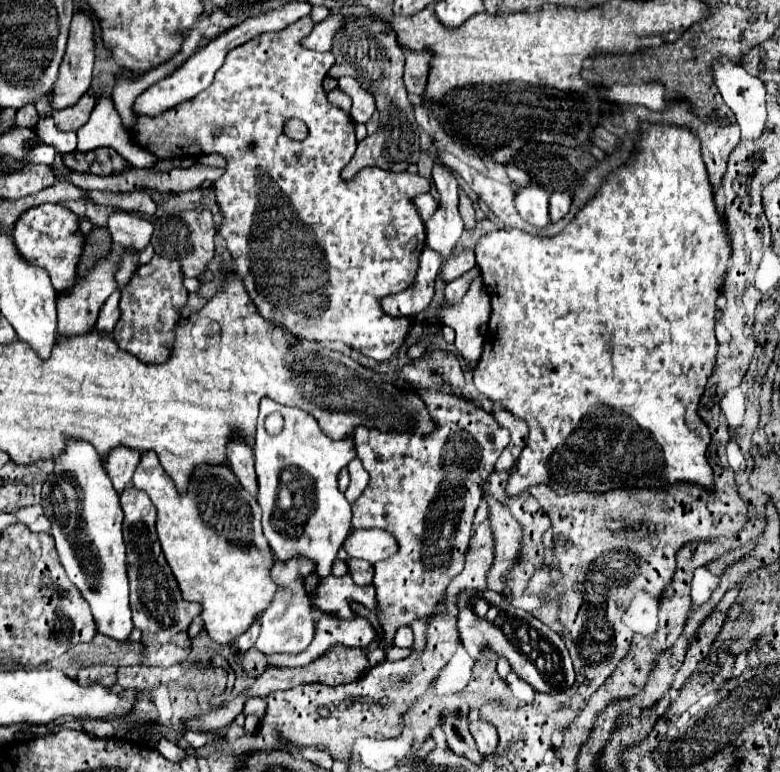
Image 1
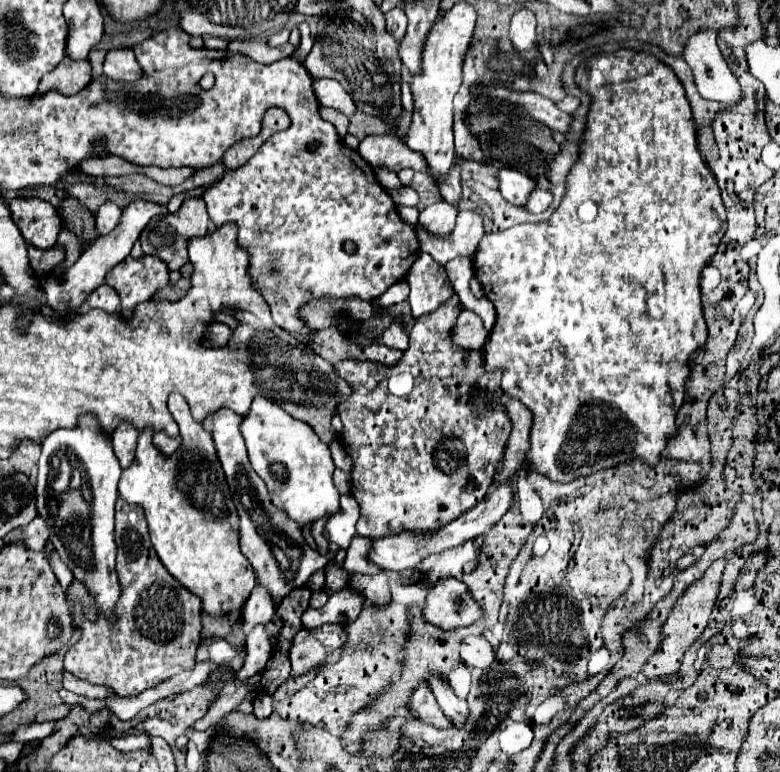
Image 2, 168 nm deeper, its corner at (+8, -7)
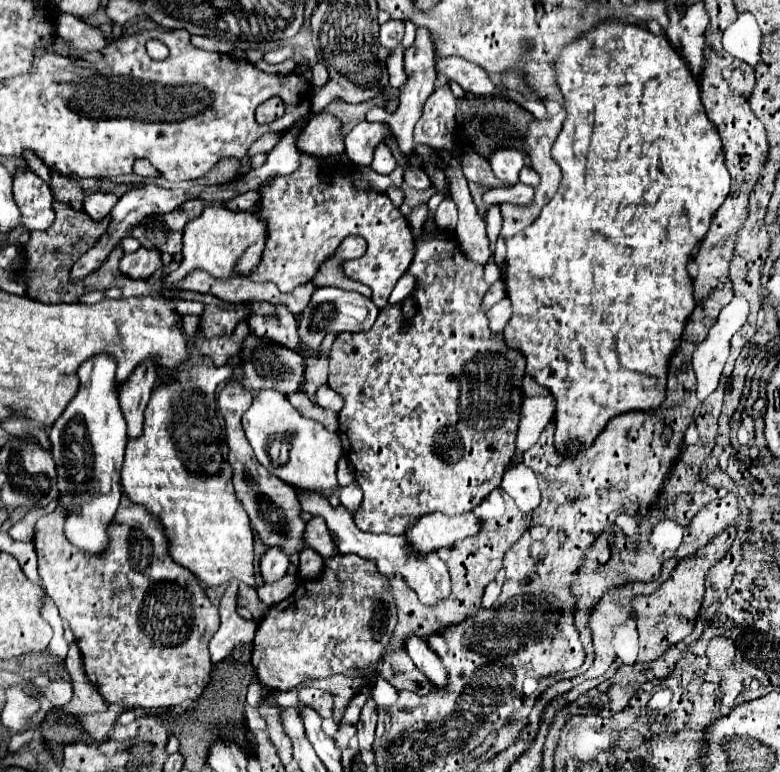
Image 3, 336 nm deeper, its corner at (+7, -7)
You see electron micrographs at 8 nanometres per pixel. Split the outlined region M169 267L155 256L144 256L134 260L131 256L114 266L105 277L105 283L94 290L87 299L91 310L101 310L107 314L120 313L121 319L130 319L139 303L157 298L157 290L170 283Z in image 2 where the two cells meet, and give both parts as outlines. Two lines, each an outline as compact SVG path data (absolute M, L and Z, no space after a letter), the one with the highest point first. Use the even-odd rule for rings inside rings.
M131 256L114 266L105 277L105 285L120 298L121 319L130 319L139 303L157 298L157 290L170 283L169 267L155 256L134 260Z
M105 284L90 294L87 304L91 310L101 310L107 314L118 314L121 308L120 298L115 290Z

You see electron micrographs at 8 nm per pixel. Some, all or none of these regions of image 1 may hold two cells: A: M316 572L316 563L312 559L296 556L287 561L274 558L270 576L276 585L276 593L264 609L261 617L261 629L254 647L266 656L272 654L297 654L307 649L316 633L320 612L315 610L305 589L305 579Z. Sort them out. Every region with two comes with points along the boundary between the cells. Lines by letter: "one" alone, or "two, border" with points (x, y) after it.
A: one

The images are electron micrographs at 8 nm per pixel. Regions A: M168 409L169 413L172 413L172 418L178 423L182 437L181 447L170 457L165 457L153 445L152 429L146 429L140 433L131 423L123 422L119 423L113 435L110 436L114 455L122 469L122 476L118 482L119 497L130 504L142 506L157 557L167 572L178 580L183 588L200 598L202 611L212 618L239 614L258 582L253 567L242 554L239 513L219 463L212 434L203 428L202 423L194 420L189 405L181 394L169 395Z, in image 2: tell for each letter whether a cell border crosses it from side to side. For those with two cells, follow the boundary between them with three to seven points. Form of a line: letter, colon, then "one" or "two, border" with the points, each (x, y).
A: two, border (139, 432), (132, 462), (122, 470)

